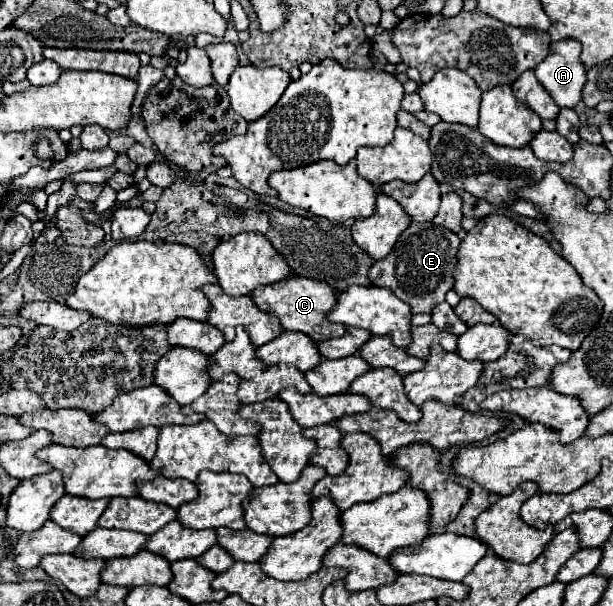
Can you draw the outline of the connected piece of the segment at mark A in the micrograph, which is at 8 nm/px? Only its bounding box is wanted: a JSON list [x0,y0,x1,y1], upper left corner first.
[534,38,586,108]

